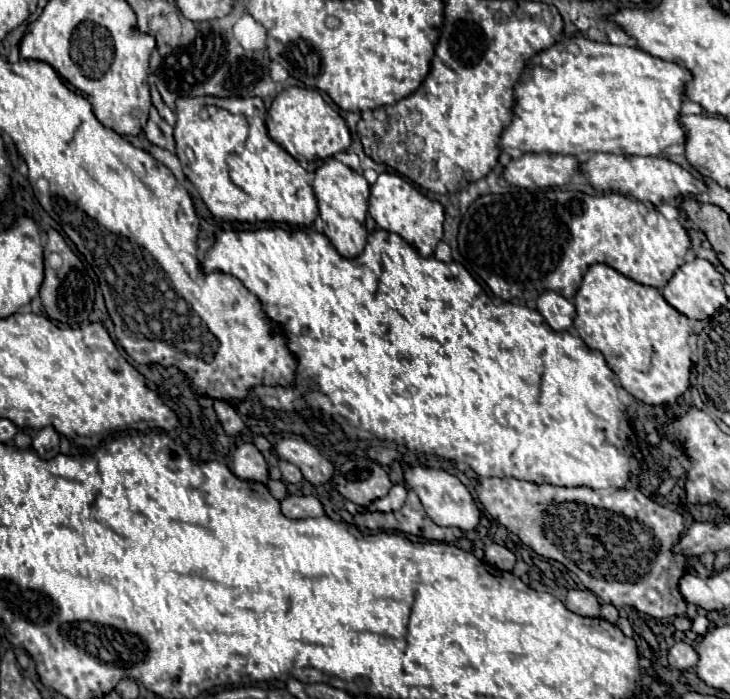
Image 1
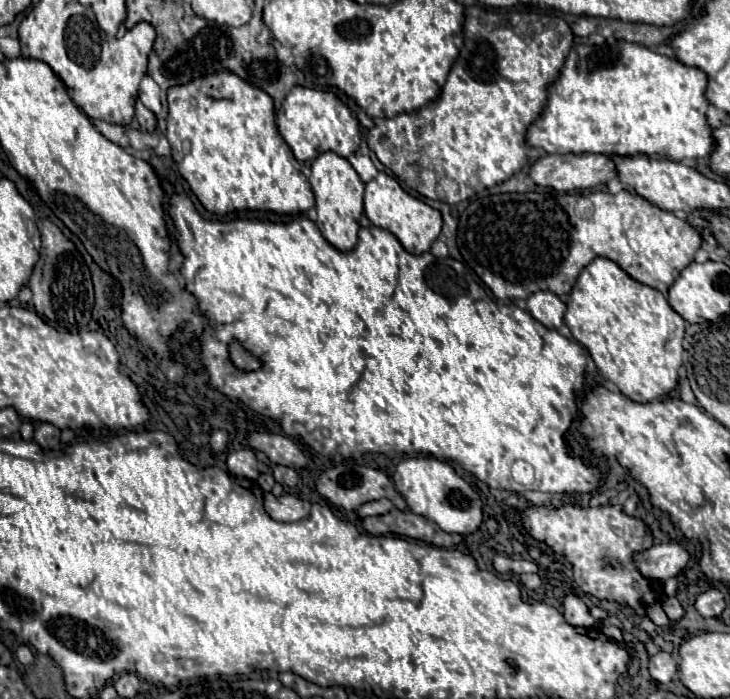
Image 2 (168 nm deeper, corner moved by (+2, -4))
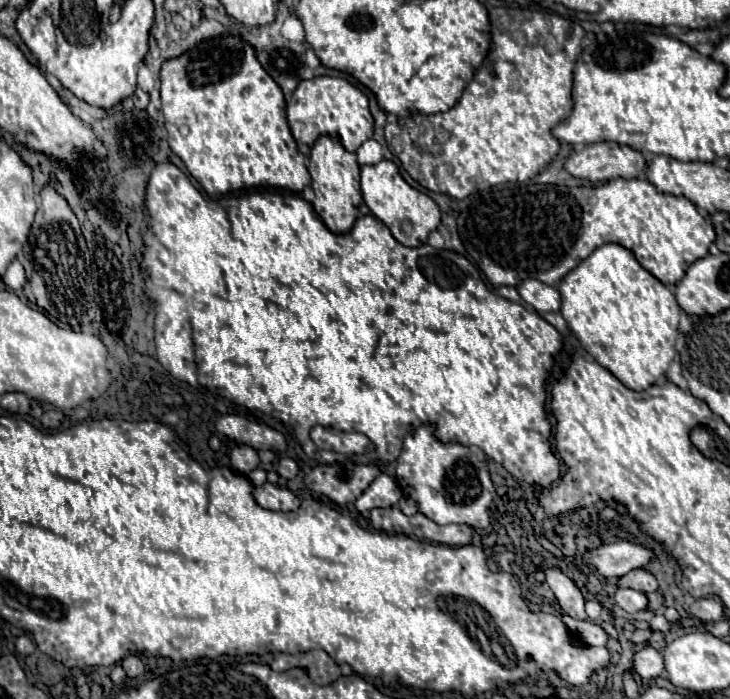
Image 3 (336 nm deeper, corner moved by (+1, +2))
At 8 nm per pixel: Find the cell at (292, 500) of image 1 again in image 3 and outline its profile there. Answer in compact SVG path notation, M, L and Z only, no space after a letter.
M264 483L254 489L256 503L270 511L296 511L300 507L300 499L286 487L278 487L272 483Z

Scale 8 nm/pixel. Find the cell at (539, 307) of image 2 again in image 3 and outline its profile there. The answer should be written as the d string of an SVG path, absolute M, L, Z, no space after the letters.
M526 279L520 287L518 287L520 297L532 305L538 313L548 313L548 311L560 311L562 305L562 297L558 293L556 287L550 287L542 281L536 279Z

